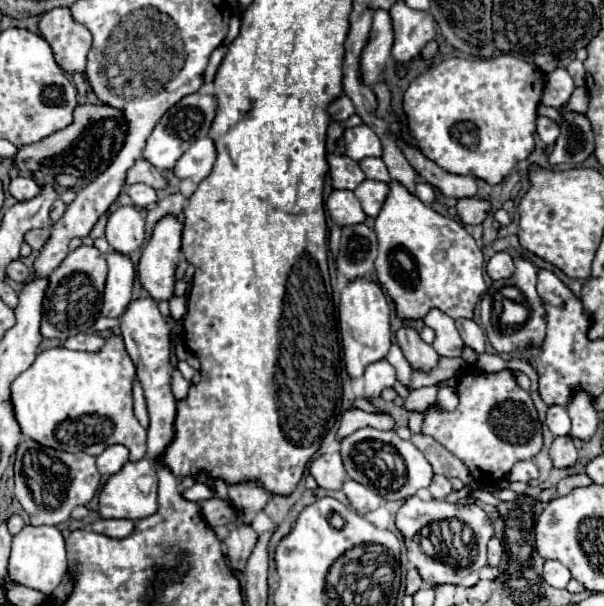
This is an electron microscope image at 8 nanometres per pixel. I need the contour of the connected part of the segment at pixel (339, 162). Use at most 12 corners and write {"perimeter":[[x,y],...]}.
{"perimeter":[[328,154],[332,188],[354,190],[366,180],[358,162]]}

